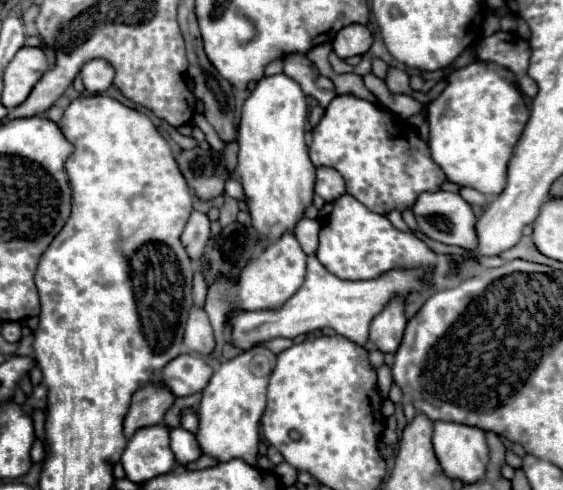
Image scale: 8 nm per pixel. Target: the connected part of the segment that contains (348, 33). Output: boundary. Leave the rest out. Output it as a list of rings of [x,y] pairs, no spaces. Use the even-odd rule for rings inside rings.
[[[346,25],[334,39],[334,51],[340,57],[364,55],[372,45],[372,33],[366,25]]]

